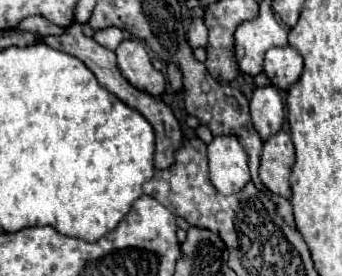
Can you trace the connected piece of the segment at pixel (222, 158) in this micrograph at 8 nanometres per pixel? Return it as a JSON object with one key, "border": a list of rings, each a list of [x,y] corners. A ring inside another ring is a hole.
{"border":[[[216,136],[212,144],[208,144],[210,180],[220,194],[236,194],[248,184],[250,172],[246,160],[248,156],[244,154],[238,138]]]}

